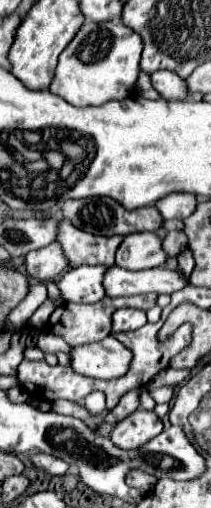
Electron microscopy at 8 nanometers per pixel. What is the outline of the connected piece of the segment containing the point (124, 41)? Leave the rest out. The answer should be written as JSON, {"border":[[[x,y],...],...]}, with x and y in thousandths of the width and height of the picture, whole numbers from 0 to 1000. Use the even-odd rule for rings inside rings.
{"border":[[[403,43],[365,71],[280,110],[261,154],[232,177],[336,209],[488,209],[517,197],[583,197],[640,177],[678,79],[621,55],[536,43]]]}

